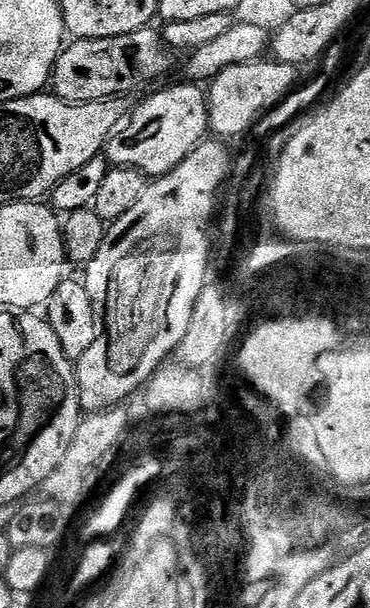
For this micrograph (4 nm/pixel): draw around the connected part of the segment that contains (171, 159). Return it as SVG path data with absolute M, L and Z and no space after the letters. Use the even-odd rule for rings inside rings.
M186 85L159 90L136 108L135 115L133 110L107 139L105 157L112 167L139 170L154 180L177 168L208 137L207 95L198 85Z

